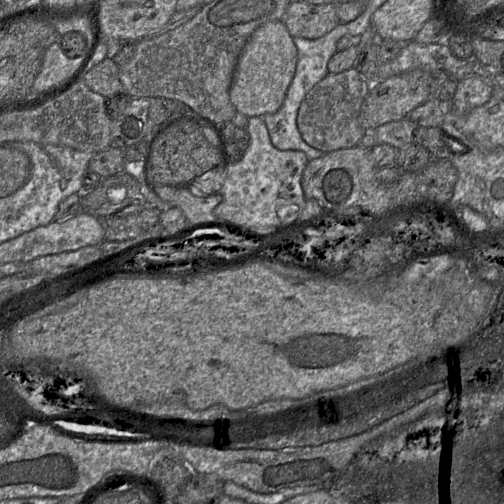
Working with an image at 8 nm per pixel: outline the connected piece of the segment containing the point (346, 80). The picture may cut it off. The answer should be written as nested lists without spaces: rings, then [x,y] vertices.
[[[351,68],[339,74],[328,73],[305,96],[298,110],[297,127],[304,141],[324,153],[352,148],[367,131],[360,124],[360,110],[370,83]]]

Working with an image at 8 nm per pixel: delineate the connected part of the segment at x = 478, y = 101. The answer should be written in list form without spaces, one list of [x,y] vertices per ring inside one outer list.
[[[468,76],[457,83],[456,92],[450,108],[465,115],[472,109],[486,104],[494,93],[494,86],[489,80],[478,76]]]

